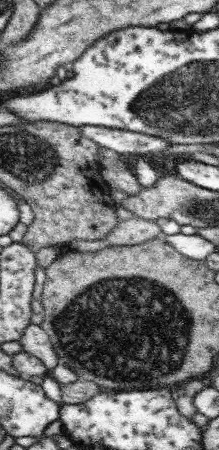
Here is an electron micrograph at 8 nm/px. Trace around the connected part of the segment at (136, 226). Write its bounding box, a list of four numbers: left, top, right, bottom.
[68,216,161,252]

